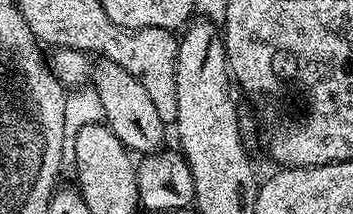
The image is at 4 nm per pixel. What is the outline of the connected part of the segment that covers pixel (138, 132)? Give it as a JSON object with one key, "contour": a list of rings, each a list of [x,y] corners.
{"contour":[[[106,59],[96,60],[93,65],[93,88],[101,99],[103,121],[132,154],[146,155],[164,148],[165,123],[161,115],[157,115],[157,107],[153,107],[149,91],[145,91],[145,87],[141,87],[141,83],[125,71],[125,67]]]}

